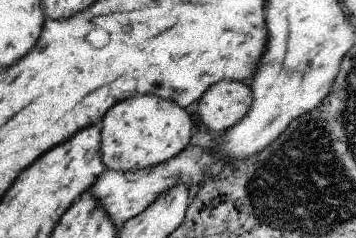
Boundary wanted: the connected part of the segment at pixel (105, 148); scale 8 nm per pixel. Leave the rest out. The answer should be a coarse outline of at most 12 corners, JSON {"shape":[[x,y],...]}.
{"shape":[[136,95],[104,115],[108,171],[180,155],[190,119],[178,103]]}

